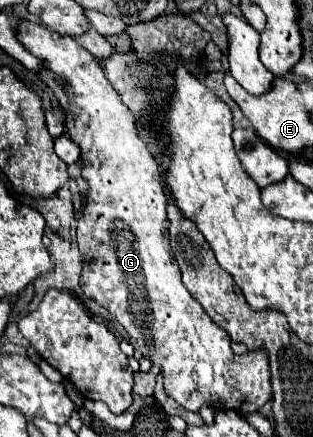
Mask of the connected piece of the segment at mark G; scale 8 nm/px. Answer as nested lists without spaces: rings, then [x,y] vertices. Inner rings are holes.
[[[21,19],[17,37],[23,41],[27,51],[45,61],[47,71],[39,77],[59,99],[67,113],[69,137],[81,147],[81,171],[89,183],[89,197],[83,217],[77,221],[77,243],[81,255],[91,259],[91,265],[81,275],[83,295],[105,307],[109,315],[125,327],[131,337],[131,345],[141,351],[145,359],[161,367],[165,393],[187,411],[199,411],[203,405],[227,407],[243,415],[259,411],[271,399],[269,355],[263,349],[249,351],[247,355],[235,355],[231,351],[231,337],[227,331],[213,323],[213,319],[185,289],[167,239],[167,199],[161,189],[159,167],[135,129],[133,113],[127,105],[123,105],[119,93],[107,81],[97,59],[73,37],[59,35],[25,19]]]

